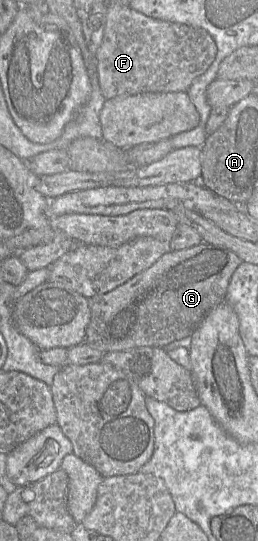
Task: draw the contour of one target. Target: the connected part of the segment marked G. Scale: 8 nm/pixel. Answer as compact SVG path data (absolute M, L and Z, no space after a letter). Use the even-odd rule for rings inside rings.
M205 241L181 250L166 252L149 268L104 294L89 299L90 320L85 341L103 353L128 350L140 346L163 348L165 345L191 336L206 314L225 302L231 277L242 260L231 250Z

